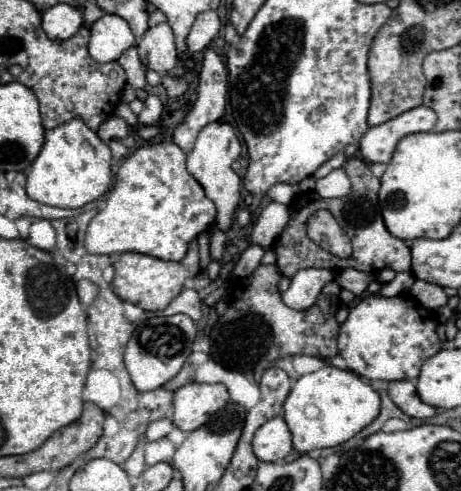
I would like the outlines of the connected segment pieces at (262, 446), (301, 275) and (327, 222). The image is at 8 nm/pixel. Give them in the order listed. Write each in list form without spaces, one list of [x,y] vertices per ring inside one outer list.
[[[281,416],[271,418],[255,432],[253,452],[261,462],[281,462],[293,452],[293,438]]]
[[[305,268],[291,278],[289,290],[283,294],[283,302],[295,310],[307,310],[317,302],[323,286],[335,276],[331,270],[323,268]]]
[[[319,210],[309,218],[307,234],[323,250],[327,250],[335,256],[339,256],[339,258],[351,256],[351,240],[345,234],[345,230],[337,224],[337,220],[333,218],[333,214],[329,210]]]

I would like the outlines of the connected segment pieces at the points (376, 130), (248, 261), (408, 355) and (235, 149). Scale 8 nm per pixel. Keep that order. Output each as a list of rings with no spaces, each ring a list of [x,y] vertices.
[[[417,106],[409,112],[399,114],[393,120],[387,120],[379,126],[369,128],[359,142],[359,152],[371,164],[373,162],[387,164],[393,156],[397,142],[403,136],[415,134],[415,132],[431,132],[435,122],[437,122],[437,116],[431,108]]]
[[[249,244],[249,246],[241,252],[241,256],[239,256],[239,262],[235,264],[233,276],[235,276],[235,278],[245,278],[245,276],[249,276],[249,274],[259,266],[263,254],[265,254],[263,246],[259,246],[259,244]]]
[[[367,294],[357,306],[349,310],[347,320],[341,324],[339,330],[339,354],[345,358],[347,368],[367,380],[415,380],[421,372],[421,366],[427,358],[437,354],[443,346],[437,336],[439,320],[437,316],[421,306],[411,296],[381,296],[381,294]]]
[[[223,122],[223,124],[209,124],[205,126],[199,136],[197,136],[197,142],[193,146],[193,150],[187,154],[187,170],[195,176],[195,180],[203,186],[205,190],[205,196],[209,200],[213,200],[213,204],[217,206],[217,216],[215,216],[215,222],[209,226],[209,234],[215,232],[215,230],[221,230],[221,232],[227,232],[231,228],[231,222],[233,222],[233,214],[237,210],[237,204],[239,204],[239,198],[241,198],[241,192],[239,192],[239,186],[241,186],[241,178],[237,176],[237,172],[231,168],[233,160],[239,158],[239,152],[241,152],[241,144],[237,140],[237,134],[233,130],[231,124]]]

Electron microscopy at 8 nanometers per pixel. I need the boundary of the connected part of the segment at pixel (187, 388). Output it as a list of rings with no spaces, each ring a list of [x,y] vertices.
[[[185,384],[175,392],[173,398],[173,424],[183,432],[193,432],[199,426],[203,426],[227,402],[229,392],[223,384]]]

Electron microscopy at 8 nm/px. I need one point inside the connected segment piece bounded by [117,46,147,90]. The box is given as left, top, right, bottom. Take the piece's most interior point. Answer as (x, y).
(129, 60)

